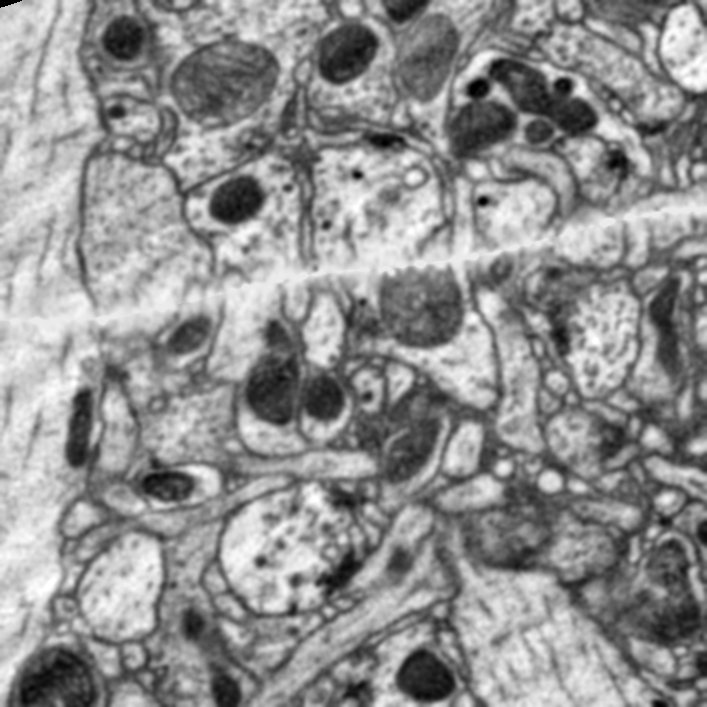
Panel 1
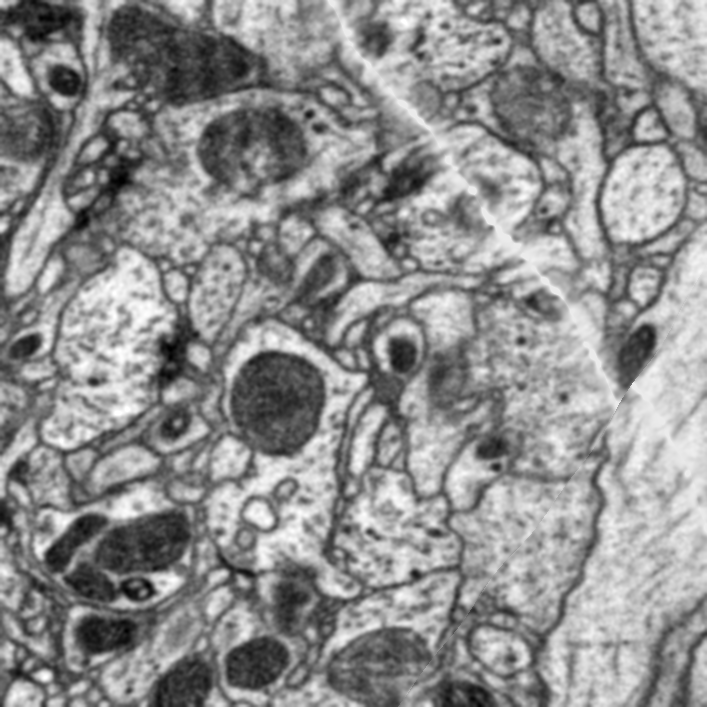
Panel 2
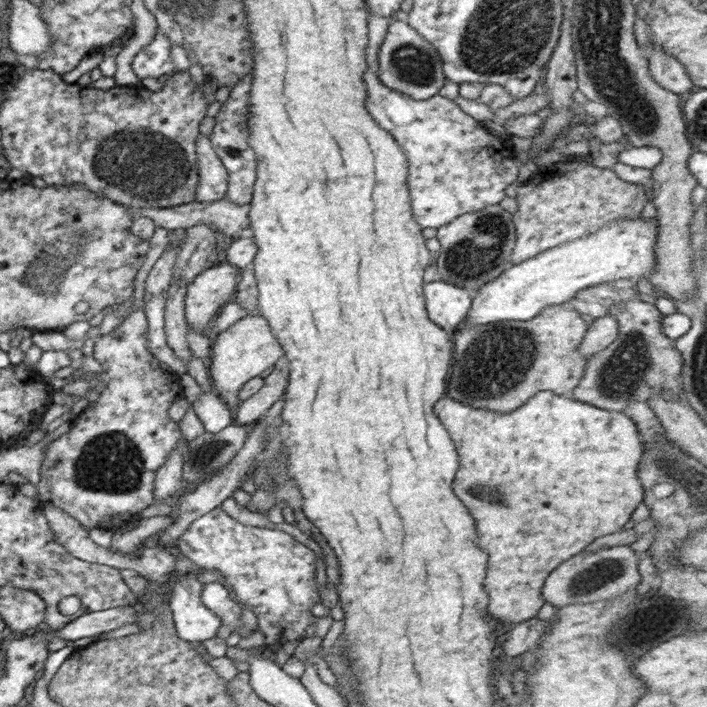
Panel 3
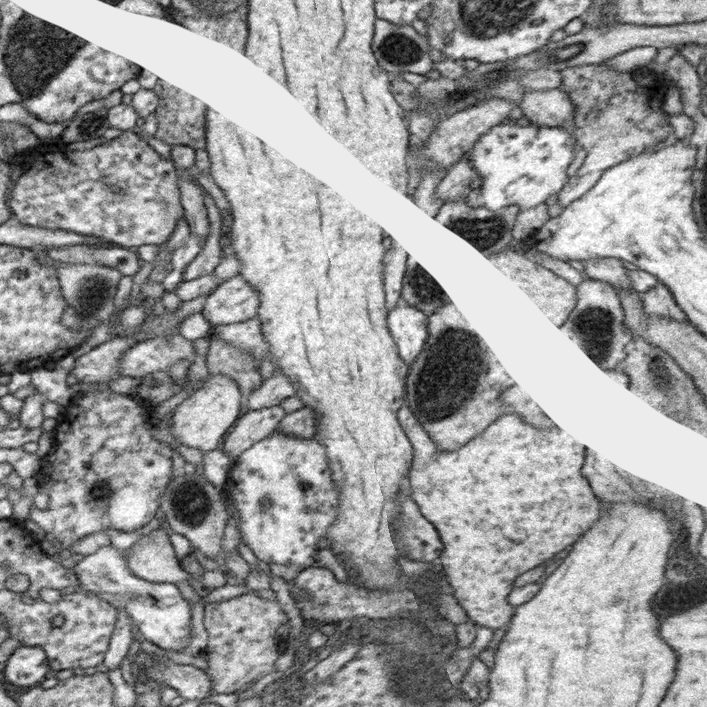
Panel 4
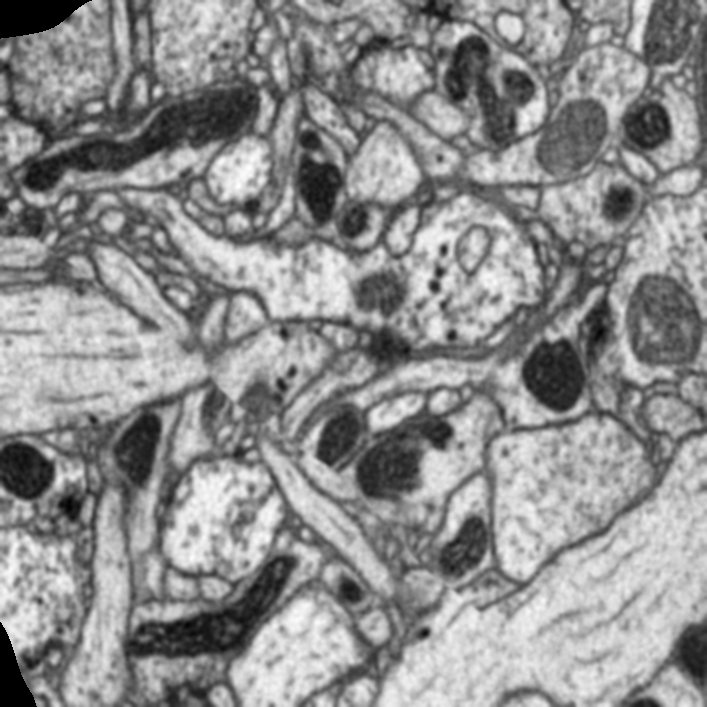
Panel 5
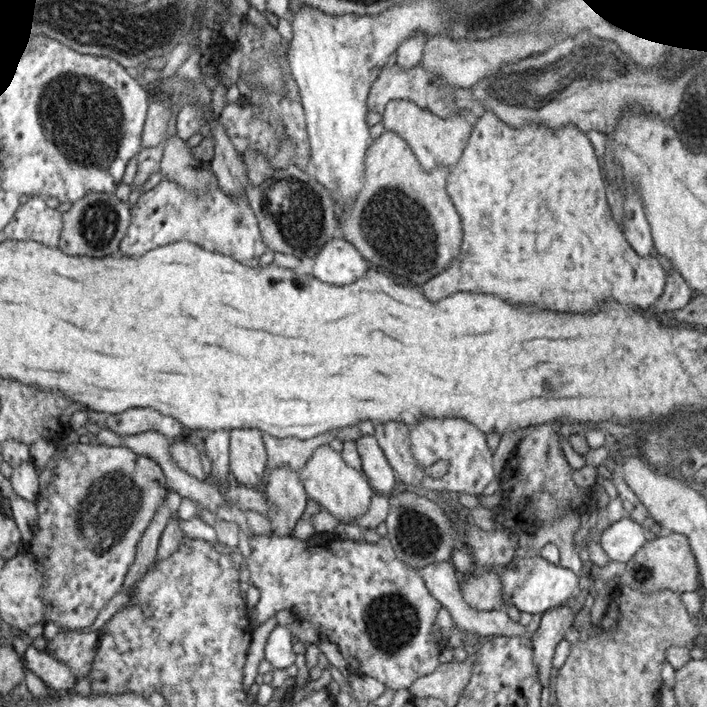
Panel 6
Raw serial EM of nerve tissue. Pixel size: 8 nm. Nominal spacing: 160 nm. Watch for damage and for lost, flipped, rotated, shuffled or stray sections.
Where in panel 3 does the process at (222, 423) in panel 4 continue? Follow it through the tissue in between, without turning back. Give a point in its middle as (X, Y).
(247, 348)

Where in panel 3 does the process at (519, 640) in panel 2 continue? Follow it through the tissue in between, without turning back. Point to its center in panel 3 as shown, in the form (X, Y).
(542, 483)

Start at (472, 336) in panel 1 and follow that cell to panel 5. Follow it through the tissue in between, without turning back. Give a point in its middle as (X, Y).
(423, 299)

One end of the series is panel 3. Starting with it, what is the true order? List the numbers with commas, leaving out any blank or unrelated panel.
3, 6, 4, 5, 1, 2

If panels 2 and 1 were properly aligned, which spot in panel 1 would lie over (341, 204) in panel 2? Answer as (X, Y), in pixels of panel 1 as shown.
(424, 511)

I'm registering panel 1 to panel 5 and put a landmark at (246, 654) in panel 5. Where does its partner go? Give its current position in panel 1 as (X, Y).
(150, 601)

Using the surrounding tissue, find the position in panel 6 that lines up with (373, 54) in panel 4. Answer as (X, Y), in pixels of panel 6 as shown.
(98, 261)

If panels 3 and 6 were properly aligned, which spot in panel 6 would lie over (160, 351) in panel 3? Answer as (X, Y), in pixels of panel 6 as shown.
(297, 538)

